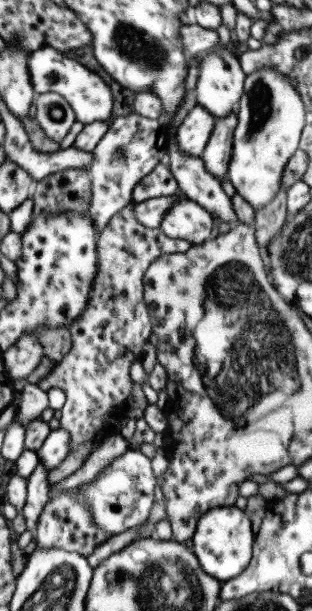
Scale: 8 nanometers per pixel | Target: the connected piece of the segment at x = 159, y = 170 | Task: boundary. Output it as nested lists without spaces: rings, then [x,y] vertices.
[[[158,163],[156,168],[143,177],[133,189],[132,197],[137,203],[150,198],[174,195],[179,192],[176,178],[169,171],[169,167]]]

